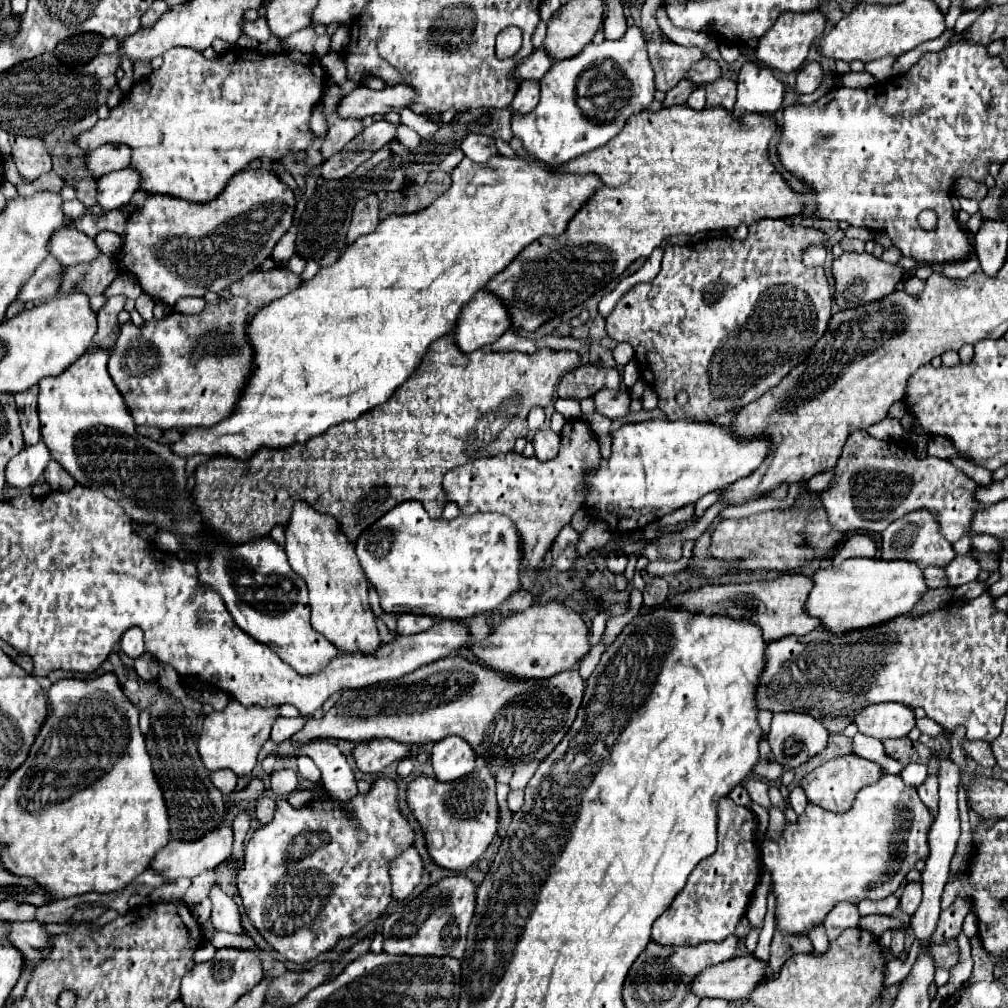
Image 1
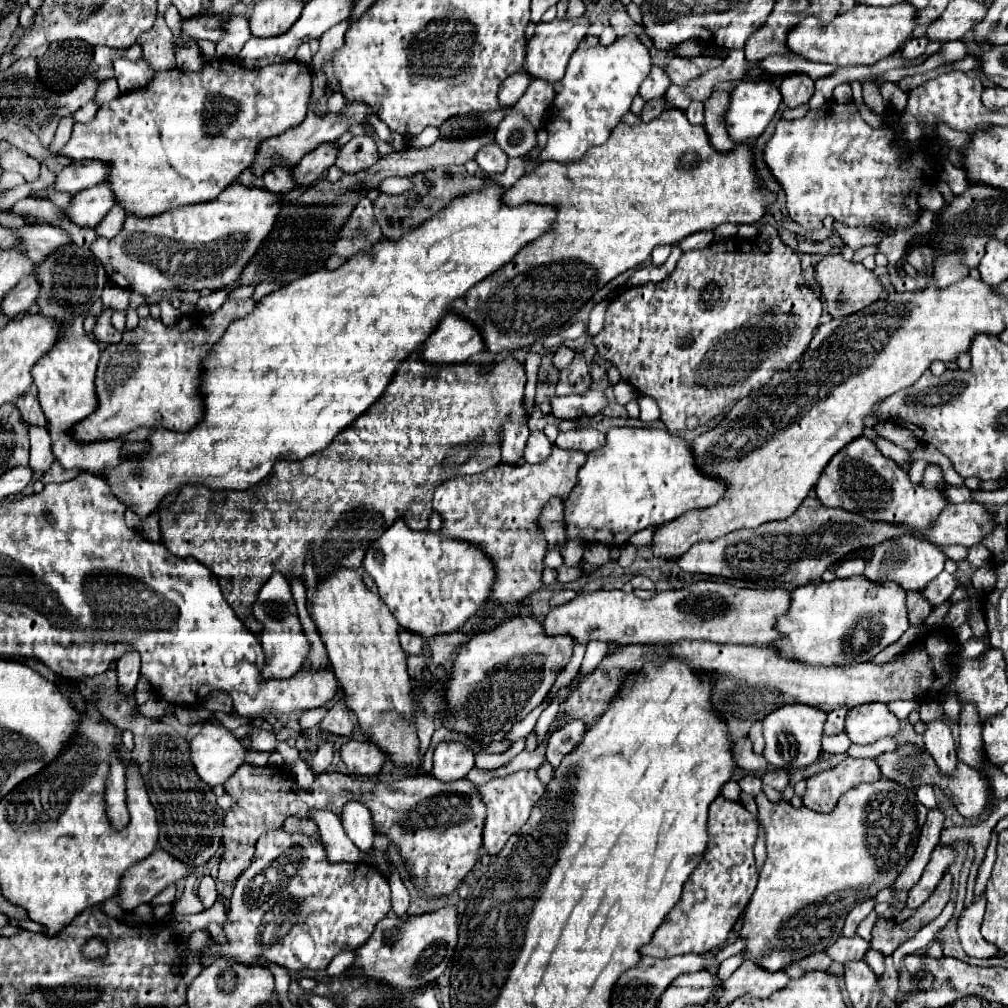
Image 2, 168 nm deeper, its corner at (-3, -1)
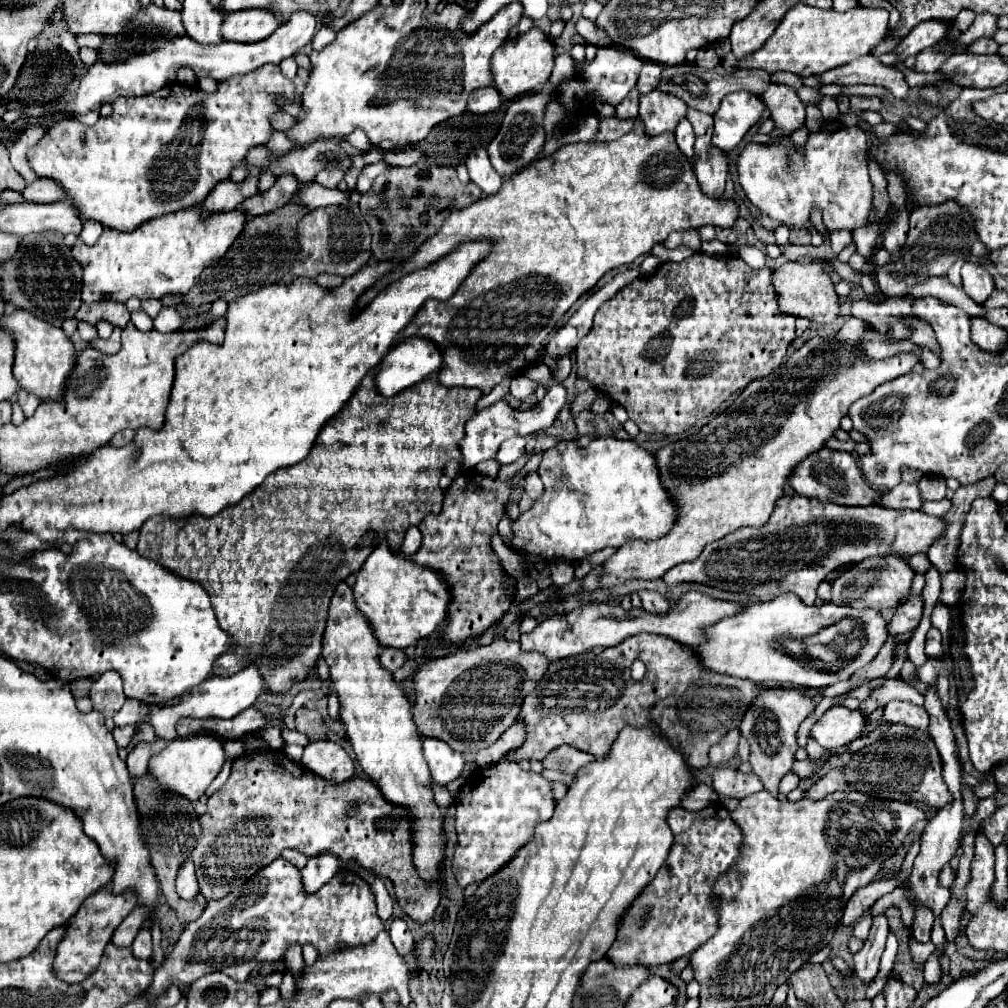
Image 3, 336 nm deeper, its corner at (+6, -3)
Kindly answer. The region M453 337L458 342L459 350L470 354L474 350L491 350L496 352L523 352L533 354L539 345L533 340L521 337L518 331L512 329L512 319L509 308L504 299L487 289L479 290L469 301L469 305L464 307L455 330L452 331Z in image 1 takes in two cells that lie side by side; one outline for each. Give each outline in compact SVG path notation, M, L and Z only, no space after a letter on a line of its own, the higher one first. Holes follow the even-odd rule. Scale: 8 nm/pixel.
M481 289L464 307L452 334L459 350L470 354L474 350L490 350L491 344L511 329L511 313L504 299Z
M515 329L508 330L499 340L496 340L490 346L491 351L496 352L523 352L524 354L533 354L537 351L539 345L533 340L521 337Z

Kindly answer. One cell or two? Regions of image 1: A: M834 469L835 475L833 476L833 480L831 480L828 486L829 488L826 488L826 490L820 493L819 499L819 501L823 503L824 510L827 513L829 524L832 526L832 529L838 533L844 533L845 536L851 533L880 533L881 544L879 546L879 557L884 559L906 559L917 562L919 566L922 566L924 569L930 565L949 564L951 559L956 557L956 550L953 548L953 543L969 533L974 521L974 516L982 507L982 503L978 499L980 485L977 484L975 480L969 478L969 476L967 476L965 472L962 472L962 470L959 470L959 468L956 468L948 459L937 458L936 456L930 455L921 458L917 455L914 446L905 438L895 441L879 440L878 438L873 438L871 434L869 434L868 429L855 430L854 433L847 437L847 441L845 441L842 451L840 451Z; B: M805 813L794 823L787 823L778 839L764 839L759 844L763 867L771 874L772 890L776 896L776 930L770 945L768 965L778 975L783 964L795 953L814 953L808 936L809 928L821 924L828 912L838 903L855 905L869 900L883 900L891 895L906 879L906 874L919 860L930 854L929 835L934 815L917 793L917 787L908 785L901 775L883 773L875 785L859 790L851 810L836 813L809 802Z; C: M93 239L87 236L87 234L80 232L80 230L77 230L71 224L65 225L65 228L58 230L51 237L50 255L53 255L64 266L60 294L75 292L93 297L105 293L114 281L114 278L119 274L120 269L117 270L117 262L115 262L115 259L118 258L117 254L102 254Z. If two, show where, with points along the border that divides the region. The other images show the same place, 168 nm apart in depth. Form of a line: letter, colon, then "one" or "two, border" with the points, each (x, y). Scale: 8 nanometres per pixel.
A: two, border (880, 533), (908, 511), (928, 508), (937, 517), (941, 532), (952, 543)
B: two, border (776, 929), (780, 928), (788, 933), (807, 933)
C: two, border (102, 255), (92, 261), (66, 265), (64, 267)

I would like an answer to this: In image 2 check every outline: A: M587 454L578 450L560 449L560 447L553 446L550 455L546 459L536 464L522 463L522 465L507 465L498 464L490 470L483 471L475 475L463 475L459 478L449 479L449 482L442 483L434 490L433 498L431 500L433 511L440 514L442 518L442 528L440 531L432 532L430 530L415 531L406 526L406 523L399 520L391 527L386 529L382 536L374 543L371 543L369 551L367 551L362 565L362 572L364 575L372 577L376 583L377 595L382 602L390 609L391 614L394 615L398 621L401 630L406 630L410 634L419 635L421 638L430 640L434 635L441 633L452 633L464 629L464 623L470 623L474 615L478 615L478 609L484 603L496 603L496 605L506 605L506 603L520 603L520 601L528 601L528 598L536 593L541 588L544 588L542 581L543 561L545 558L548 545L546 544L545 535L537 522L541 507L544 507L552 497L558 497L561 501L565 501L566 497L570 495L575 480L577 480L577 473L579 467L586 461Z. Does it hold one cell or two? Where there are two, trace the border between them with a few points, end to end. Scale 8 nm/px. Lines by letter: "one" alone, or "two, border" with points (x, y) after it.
A: two, border (440, 531), (453, 539), (475, 545), (493, 565), (494, 578), (488, 597), (490, 602)

